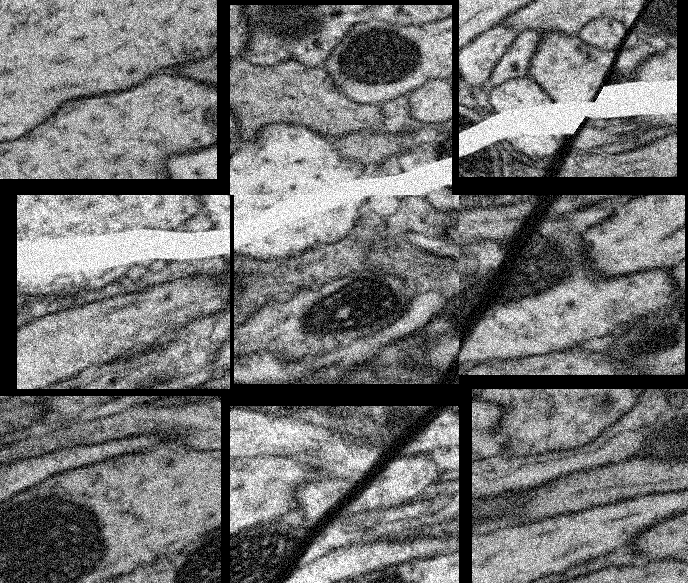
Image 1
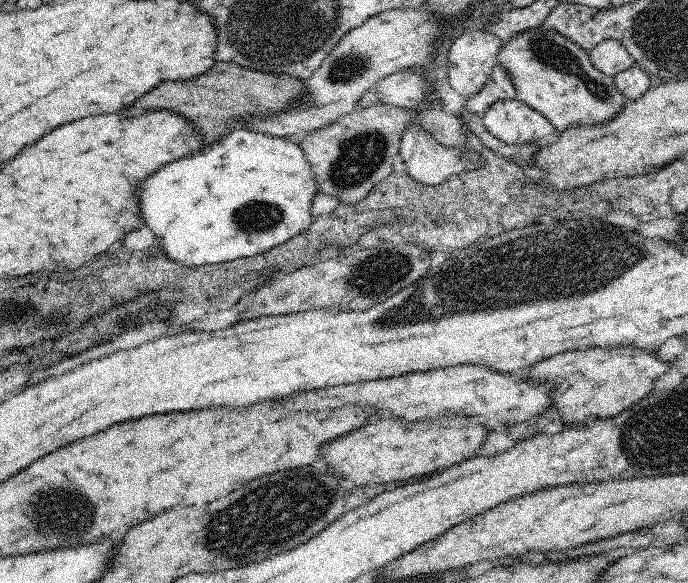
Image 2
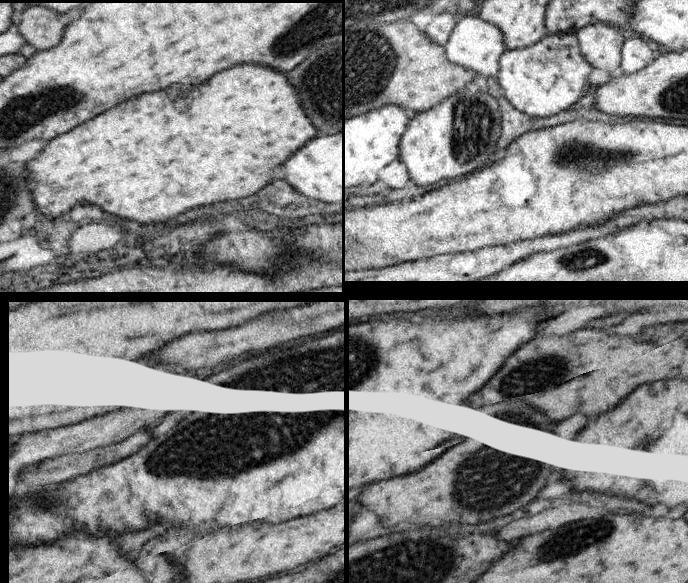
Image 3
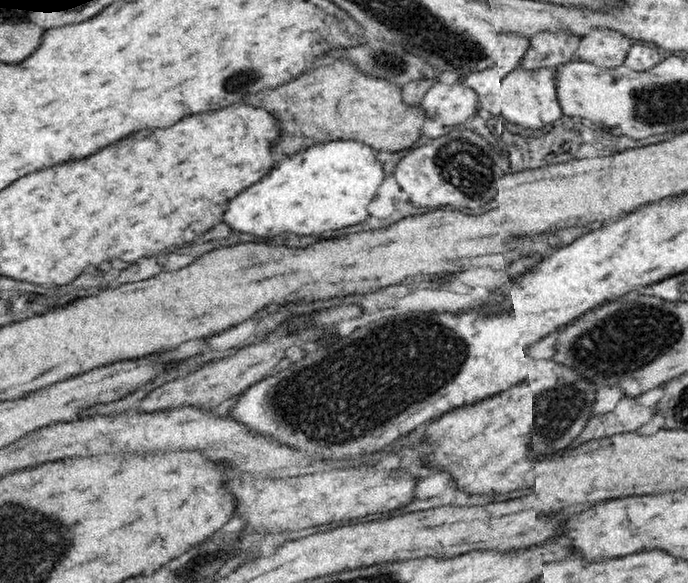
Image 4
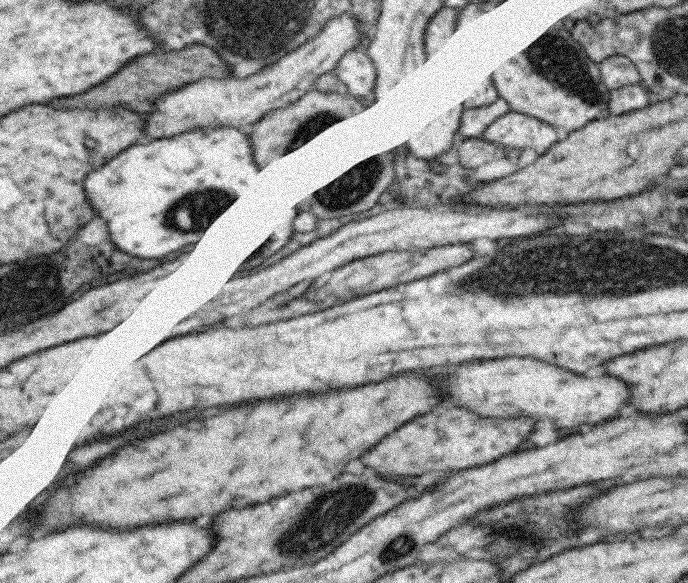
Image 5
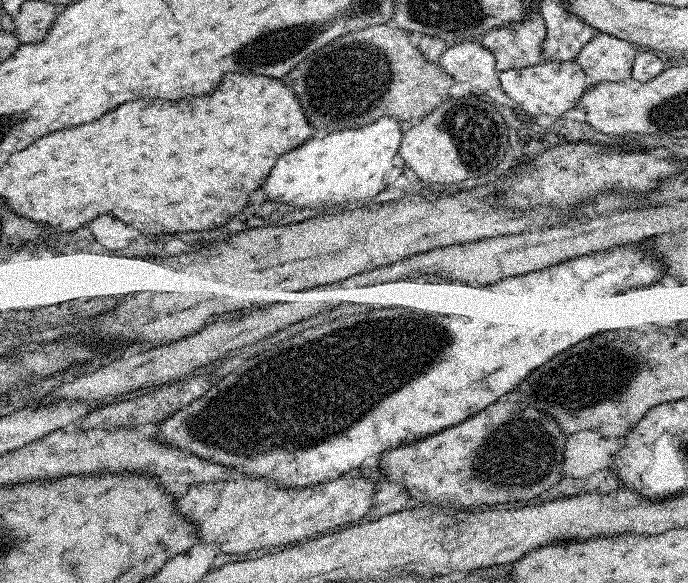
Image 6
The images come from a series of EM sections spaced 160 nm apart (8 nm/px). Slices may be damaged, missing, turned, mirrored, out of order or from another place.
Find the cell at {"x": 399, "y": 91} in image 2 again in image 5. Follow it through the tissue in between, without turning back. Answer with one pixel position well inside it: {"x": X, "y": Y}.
{"x": 358, "y": 72}

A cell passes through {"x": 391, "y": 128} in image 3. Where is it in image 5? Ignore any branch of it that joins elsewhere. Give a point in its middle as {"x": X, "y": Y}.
{"x": 211, "y": 176}

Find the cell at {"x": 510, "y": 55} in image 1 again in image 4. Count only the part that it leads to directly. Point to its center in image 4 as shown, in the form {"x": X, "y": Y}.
{"x": 546, "y": 49}

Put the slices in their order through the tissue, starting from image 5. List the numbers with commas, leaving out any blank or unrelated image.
5, 2, 1, 4, 6, 3

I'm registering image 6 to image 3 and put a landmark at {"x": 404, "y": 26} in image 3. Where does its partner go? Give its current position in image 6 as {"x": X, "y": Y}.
{"x": 414, "y": 37}

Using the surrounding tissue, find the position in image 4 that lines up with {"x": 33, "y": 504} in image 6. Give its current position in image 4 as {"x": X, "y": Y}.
{"x": 35, "y": 516}

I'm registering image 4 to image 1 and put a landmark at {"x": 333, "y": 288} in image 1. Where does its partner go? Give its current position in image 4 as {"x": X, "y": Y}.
{"x": 319, "y": 291}

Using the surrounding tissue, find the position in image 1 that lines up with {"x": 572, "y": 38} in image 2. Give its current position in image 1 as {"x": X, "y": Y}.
{"x": 568, "y": 14}

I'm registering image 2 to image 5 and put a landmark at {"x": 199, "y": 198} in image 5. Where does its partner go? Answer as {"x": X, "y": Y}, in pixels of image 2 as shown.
{"x": 214, "y": 215}

